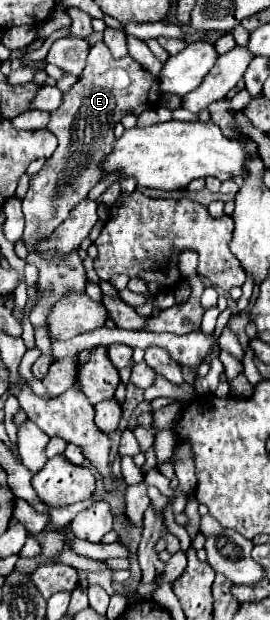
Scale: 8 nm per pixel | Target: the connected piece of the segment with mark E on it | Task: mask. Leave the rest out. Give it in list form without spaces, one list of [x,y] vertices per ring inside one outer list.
[[[99,41],[89,49],[85,69],[79,75],[77,83],[67,93],[63,93],[63,103],[55,111],[51,111],[51,119],[45,129],[57,137],[59,147],[55,149],[53,157],[49,157],[47,163],[41,167],[41,171],[37,175],[31,175],[29,191],[23,197],[23,241],[29,249],[25,261],[37,263],[37,267],[41,267],[41,287],[49,285],[49,295],[45,295],[45,303],[37,303],[37,307],[29,315],[33,325],[45,325],[45,307],[49,305],[49,299],[53,299],[53,295],[61,291],[61,287],[77,287],[77,291],[85,291],[87,281],[83,263],[77,253],[69,255],[69,267],[65,267],[65,271],[57,271],[53,263],[41,263],[41,259],[33,255],[33,243],[37,243],[37,239],[45,239],[45,235],[49,235],[49,231],[53,231],[57,223],[63,223],[77,207],[77,203],[81,203],[87,193],[97,185],[97,163],[101,163],[101,159],[109,155],[109,147],[113,147],[115,123],[119,123],[129,113],[139,115],[155,105],[157,77],[143,69],[129,55],[123,59],[113,59],[109,47]]]

